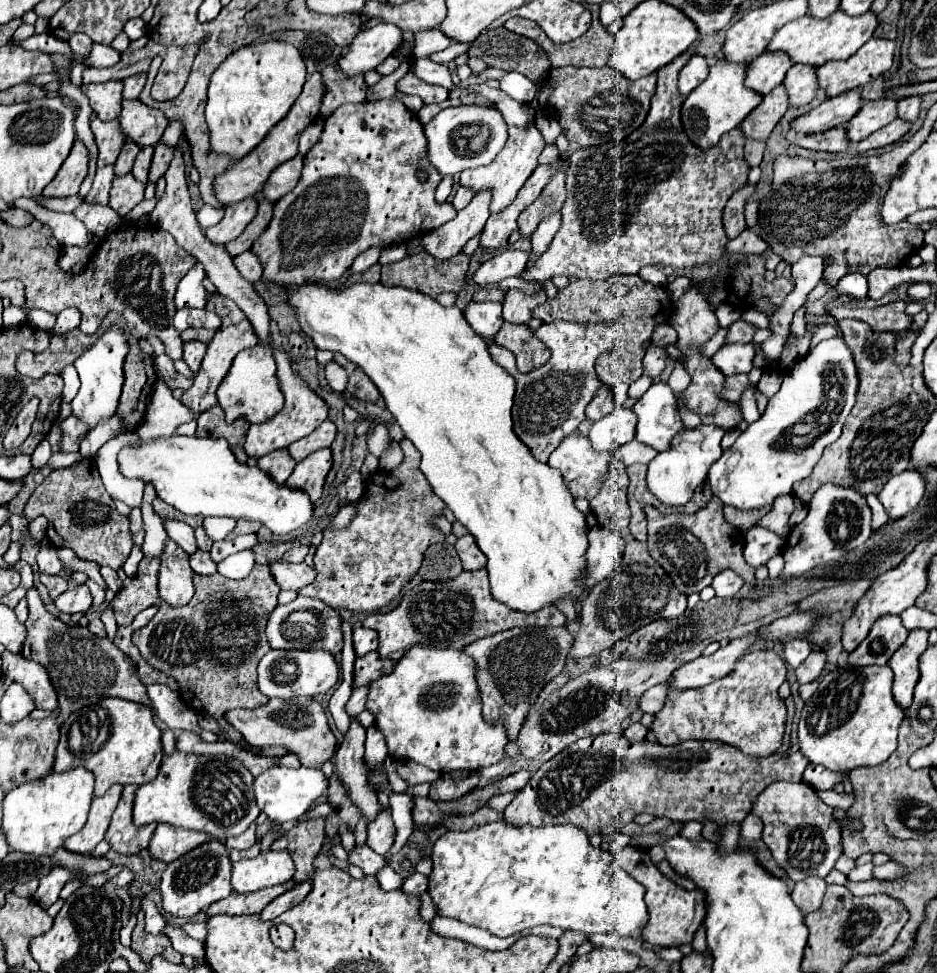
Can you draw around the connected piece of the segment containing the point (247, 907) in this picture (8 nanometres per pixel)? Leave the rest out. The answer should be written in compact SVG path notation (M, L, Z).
M289 881L285 885L275 885L275 887L263 889L263 891L255 891L255 893L231 893L229 897L215 901L209 909L205 909L205 913L207 913L207 917L213 917L213 915L255 915L255 913L261 913L263 907L271 899L275 899L275 895L281 895L291 887L295 887L293 881Z

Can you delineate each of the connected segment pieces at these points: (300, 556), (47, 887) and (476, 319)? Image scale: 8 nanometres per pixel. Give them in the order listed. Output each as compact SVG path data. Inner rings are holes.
M307 545L295 547L295 549L291 549L291 551L287 551L287 553L283 555L283 561L291 561L291 563L301 563L301 561L305 559L307 551L309 551L309 547L307 547Z
M55 867L47 877L41 879L39 889L35 891L33 899L35 899L43 909L47 909L47 907L51 907L51 905L59 899L59 893L61 893L61 889L63 889L63 885L65 885L67 881L71 881L71 879L85 879L85 877L87 877L87 875L81 873L81 871L67 871L67 869L63 869L63 867Z
M469 303L465 309L465 319L473 331L485 339L493 339L503 325L501 303Z

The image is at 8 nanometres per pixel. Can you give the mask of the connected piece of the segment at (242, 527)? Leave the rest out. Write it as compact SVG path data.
M237 519L237 527L227 535L227 539L235 539L237 535L245 535L245 533L257 533L259 529L261 529L261 523L247 521L247 519Z

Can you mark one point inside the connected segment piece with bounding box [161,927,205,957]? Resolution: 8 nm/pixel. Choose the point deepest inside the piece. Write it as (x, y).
(181, 942)

